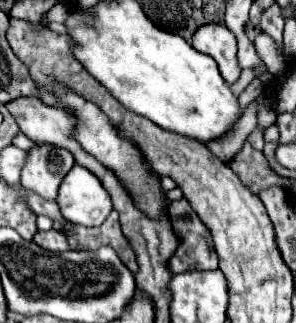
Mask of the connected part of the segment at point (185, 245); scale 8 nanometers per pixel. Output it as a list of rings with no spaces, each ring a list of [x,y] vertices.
[[[185,198],[171,202],[171,222],[179,238],[179,246],[167,262],[169,272],[179,274],[187,270],[215,270],[217,254],[213,250],[211,234]]]

